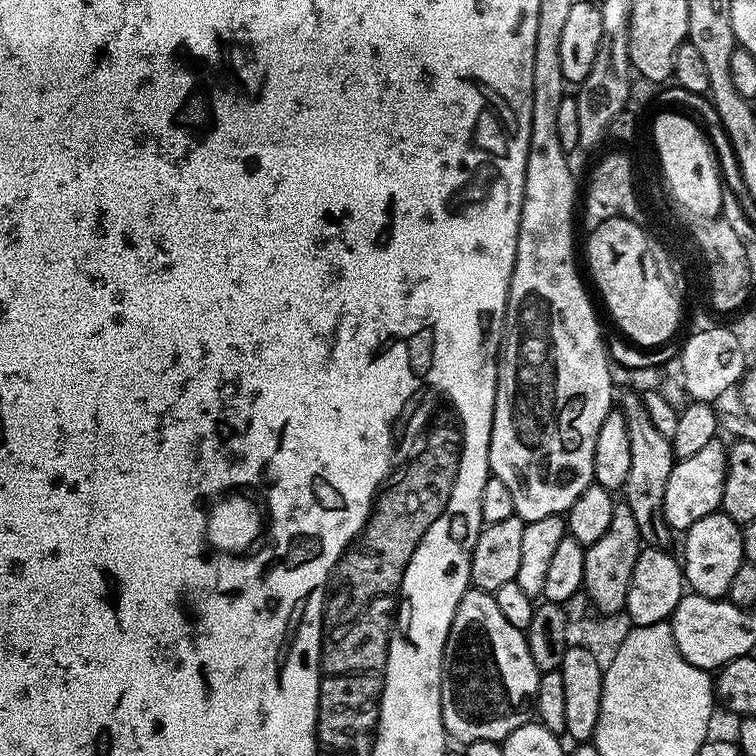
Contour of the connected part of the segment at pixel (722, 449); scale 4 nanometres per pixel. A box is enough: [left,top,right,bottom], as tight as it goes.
[664,439,728,533]

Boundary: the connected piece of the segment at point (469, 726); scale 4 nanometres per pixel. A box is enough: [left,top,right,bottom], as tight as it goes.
[440,587,540,746]

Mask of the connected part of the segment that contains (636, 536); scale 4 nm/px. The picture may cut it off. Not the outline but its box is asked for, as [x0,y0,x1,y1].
[583,502,642,614]

